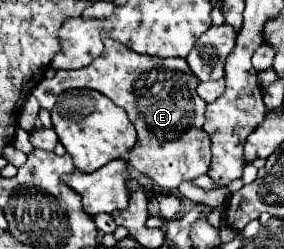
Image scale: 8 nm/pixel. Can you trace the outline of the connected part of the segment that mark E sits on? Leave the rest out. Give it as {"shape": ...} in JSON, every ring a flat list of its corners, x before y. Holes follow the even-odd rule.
{"shape":[[104,38,104,52,100,58,80,70,56,70,56,76,52,80,44,78,44,82,40,82,32,94,46,110,52,110,58,94,70,88,90,88,106,94,114,104,126,110,138,132,138,140,128,152,128,164,150,176,166,192,172,192,180,186,180,182,206,174,210,166,210,138,202,130,206,102,198,98,196,86,198,78,192,74,188,64,134,54,124,44,112,42,112,38],[184,84,186,102,178,102,176,94]]}

